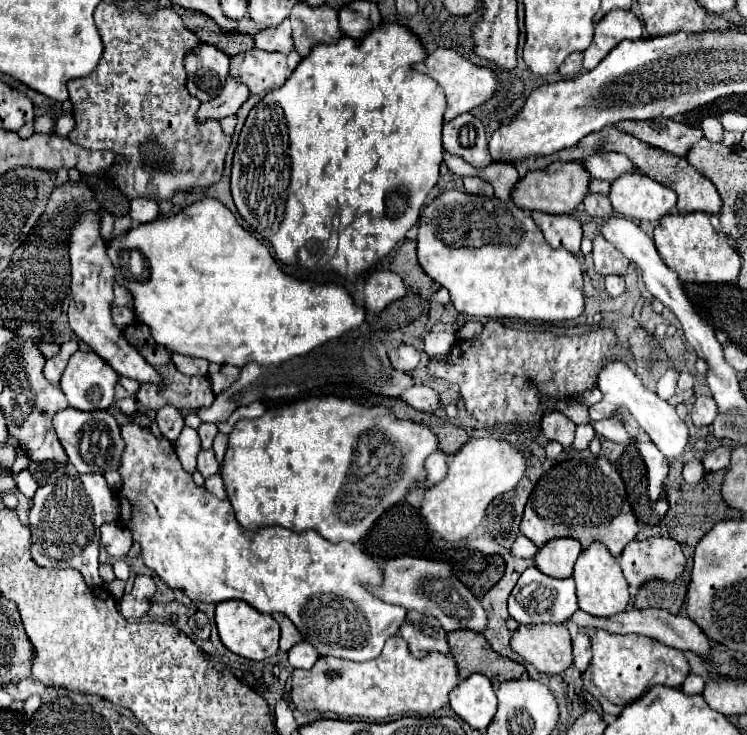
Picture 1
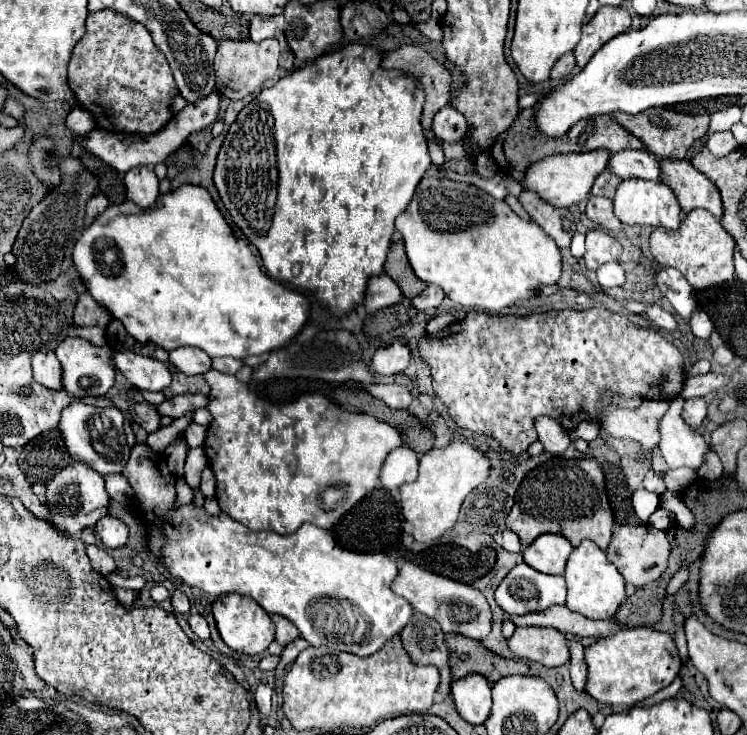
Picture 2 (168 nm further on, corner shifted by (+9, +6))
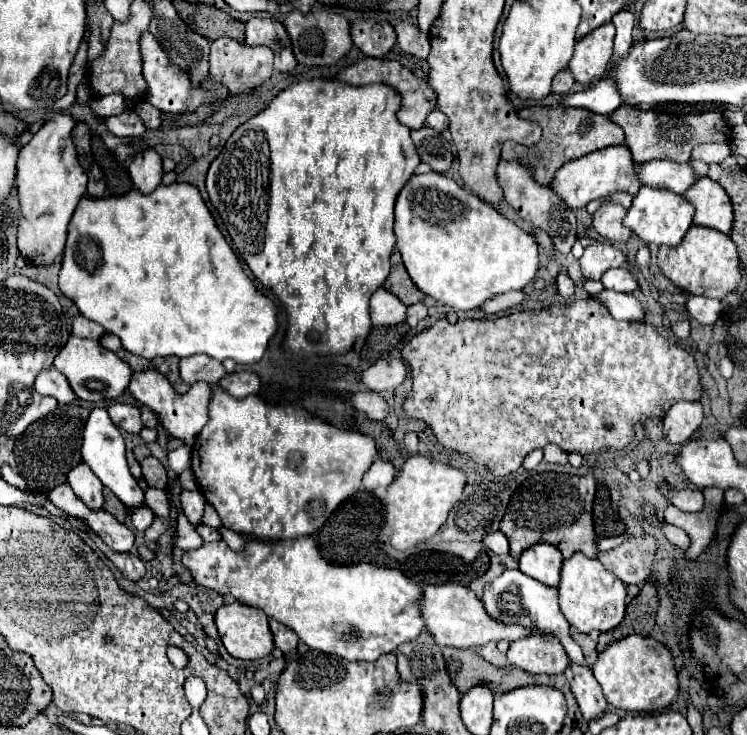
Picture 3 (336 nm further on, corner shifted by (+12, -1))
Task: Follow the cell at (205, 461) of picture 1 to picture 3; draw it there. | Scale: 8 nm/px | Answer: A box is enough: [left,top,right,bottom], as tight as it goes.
[180,490,206,524]

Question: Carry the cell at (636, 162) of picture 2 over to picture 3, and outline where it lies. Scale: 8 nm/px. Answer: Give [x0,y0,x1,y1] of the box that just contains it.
[636,160,698,194]

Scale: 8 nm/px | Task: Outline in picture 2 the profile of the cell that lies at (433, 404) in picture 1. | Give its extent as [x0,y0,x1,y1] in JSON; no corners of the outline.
[367,383,413,409]

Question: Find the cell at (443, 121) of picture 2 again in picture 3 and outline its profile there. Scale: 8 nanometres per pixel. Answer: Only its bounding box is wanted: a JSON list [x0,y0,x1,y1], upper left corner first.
[426,110,448,132]

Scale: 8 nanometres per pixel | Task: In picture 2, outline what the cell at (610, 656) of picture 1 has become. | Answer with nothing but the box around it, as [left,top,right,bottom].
[585,627,681,711]

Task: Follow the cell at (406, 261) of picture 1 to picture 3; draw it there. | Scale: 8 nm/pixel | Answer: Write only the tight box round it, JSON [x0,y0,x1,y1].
[384,250,424,306]

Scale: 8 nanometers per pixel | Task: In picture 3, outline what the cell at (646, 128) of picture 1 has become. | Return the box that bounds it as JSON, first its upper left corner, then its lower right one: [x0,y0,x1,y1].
[610,108,730,164]

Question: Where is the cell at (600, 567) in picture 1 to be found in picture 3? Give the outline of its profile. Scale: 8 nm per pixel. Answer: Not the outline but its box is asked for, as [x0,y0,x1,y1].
[560,552,626,632]

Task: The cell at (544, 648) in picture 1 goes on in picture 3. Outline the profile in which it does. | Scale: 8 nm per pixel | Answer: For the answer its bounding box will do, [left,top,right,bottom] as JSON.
[508,636,570,674]

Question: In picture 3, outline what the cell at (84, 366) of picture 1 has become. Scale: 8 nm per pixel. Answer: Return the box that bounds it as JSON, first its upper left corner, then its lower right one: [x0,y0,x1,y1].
[54,336,132,402]

